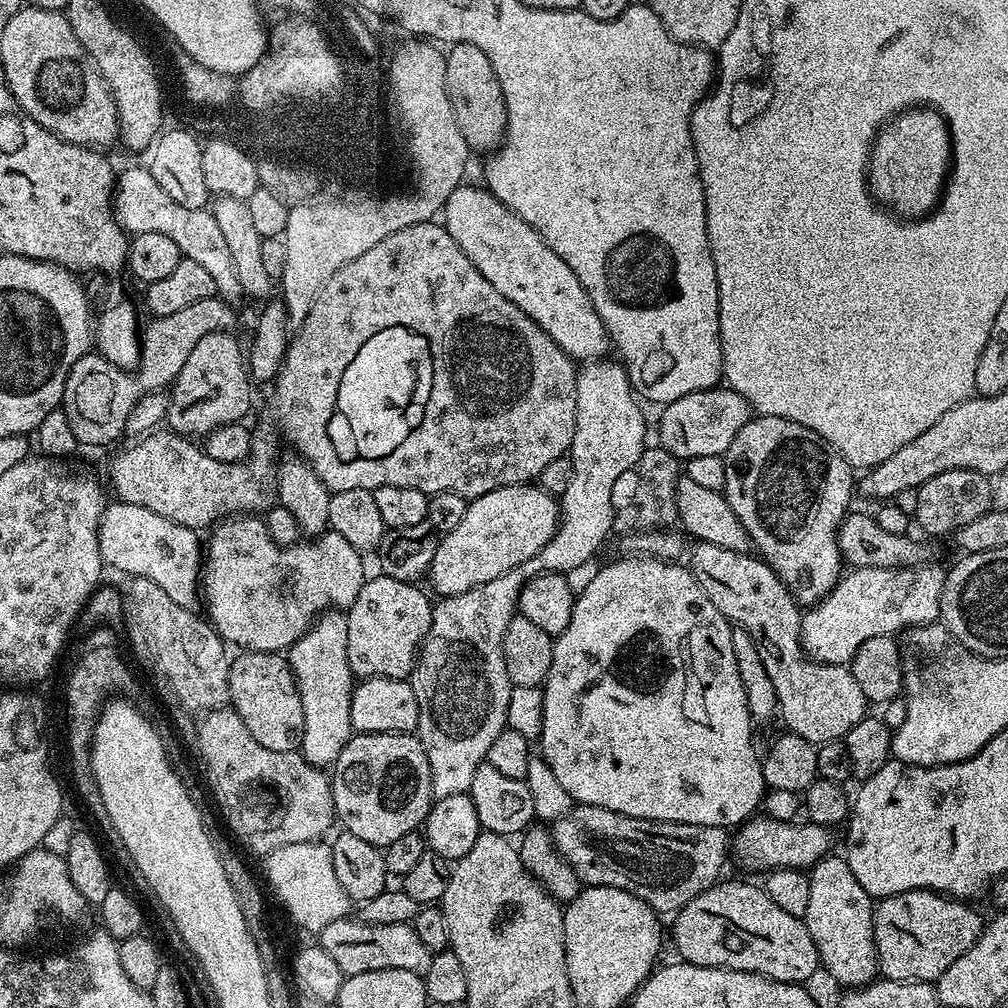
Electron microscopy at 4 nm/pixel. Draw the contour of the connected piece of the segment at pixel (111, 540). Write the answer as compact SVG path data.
M112 502L107 505L100 519L98 546L100 559L105 565L125 572L125 577L141 576L150 578L174 598L174 602L183 608L195 609L198 604L198 581L202 576L202 540L199 540L193 529L182 526L178 522L170 522L170 518L162 518L162 514L154 514L154 510L146 510L146 506L134 506Z

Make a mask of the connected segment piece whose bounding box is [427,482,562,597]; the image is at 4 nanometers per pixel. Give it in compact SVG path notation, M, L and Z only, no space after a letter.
M532 482L502 486L469 499L466 518L440 536L440 545L428 567L431 591L440 592L436 594L441 597L462 594L514 570L552 540L561 517L557 497Z

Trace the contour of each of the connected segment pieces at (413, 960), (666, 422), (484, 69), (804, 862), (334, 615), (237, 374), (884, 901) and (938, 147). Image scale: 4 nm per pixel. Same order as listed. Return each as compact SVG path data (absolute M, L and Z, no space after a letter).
M345 918L338 922L330 922L330 926L326 926L318 933L319 948L326 950L326 954L330 954L330 958L334 958L334 962L338 962L338 970L342 970L345 977L374 970L410 970L423 977L424 972L430 970L430 962L434 953L418 938L411 923L378 925L367 924L360 918L352 919Z
M717 386L698 390L663 405L660 416L659 447L674 454L677 460L687 462L702 454L723 456L728 451L730 442L738 438L738 430L746 426L750 418L750 405L738 393L727 386Z
M468 42L451 45L445 60L447 96L454 110L455 121L458 122L469 149L475 153L495 151L503 141L508 111L493 64L478 46Z
M753 815L735 829L730 844L734 849L734 860L752 872L767 874L774 868L811 869L829 855L832 844L832 832L820 824L803 822L791 824L788 820L775 820L772 816Z
M328 610L317 616L308 632L287 649L286 659L302 698L304 733L298 751L306 762L318 769L327 769L335 765L354 735L350 722L354 677L348 661L347 615L340 610Z
M231 331L211 332L198 341L186 366L170 386L166 424L176 435L204 438L216 428L243 421L252 408L253 381L246 367L246 352Z
M928 889L883 897L873 909L879 973L890 980L934 982L983 932L983 918L964 904Z
M927 106L909 108L881 127L876 136L866 173L869 191L877 203L901 217L927 216L943 195L951 158L952 140L944 117Z

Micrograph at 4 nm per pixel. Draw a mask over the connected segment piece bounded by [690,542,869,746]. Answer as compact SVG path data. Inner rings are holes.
M696 542L692 545L690 548L690 556L692 552L692 564L690 563L692 577L698 582L698 586L702 586L706 598L710 598L710 602L714 602L714 606L718 606L718 610L728 621L733 625L744 628L746 634L750 634L750 638L754 638L754 646L762 658L762 666L766 666L766 674L770 674L770 682L774 682L774 690L780 703L778 716L781 721L784 719L785 725L783 727L796 736L806 738L811 744L817 746L830 742L831 740L843 740L844 735L850 730L850 726L858 726L858 722L865 716L866 709L869 707L868 699L862 694L862 689L858 686L858 682L854 682L851 667L842 664L820 664L816 660L809 660L808 657L804 655L804 649L800 642L800 630L799 627L796 627L796 625L799 625L802 615L801 605L796 603L796 599L792 597L792 593L788 591L788 587L778 578L776 571L771 568L769 564L764 563L759 555L739 552L734 549L726 549L724 546L701 542Z

